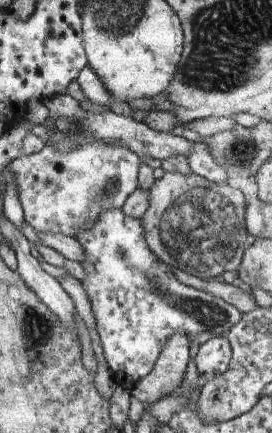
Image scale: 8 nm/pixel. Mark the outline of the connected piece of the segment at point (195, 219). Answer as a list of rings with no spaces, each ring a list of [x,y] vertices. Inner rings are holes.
[[[165,173],[163,178],[155,180],[151,186],[148,208],[141,218],[147,247],[165,265],[183,270],[202,280],[221,279],[223,272],[234,274],[246,252],[246,198],[241,190],[232,188],[227,183],[213,183],[194,173]]]

